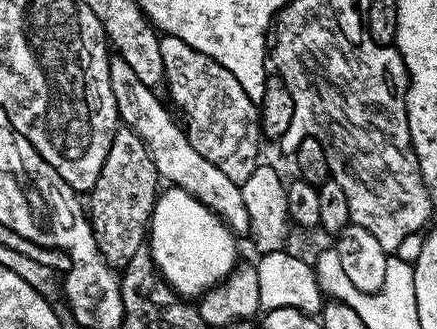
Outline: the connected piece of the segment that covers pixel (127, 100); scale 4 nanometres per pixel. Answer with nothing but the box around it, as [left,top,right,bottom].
[109,55,252,234]

